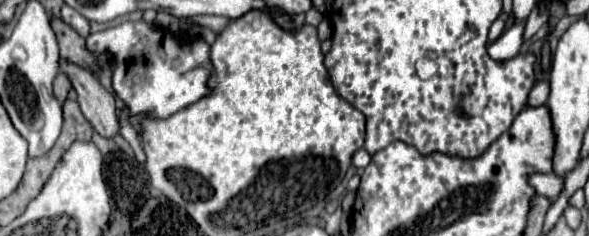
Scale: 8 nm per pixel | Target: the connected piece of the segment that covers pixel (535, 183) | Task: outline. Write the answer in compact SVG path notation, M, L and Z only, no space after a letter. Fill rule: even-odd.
M533 173L533 175L529 175L529 185L539 195L545 195L553 203L563 189L563 177L555 175L555 173Z

